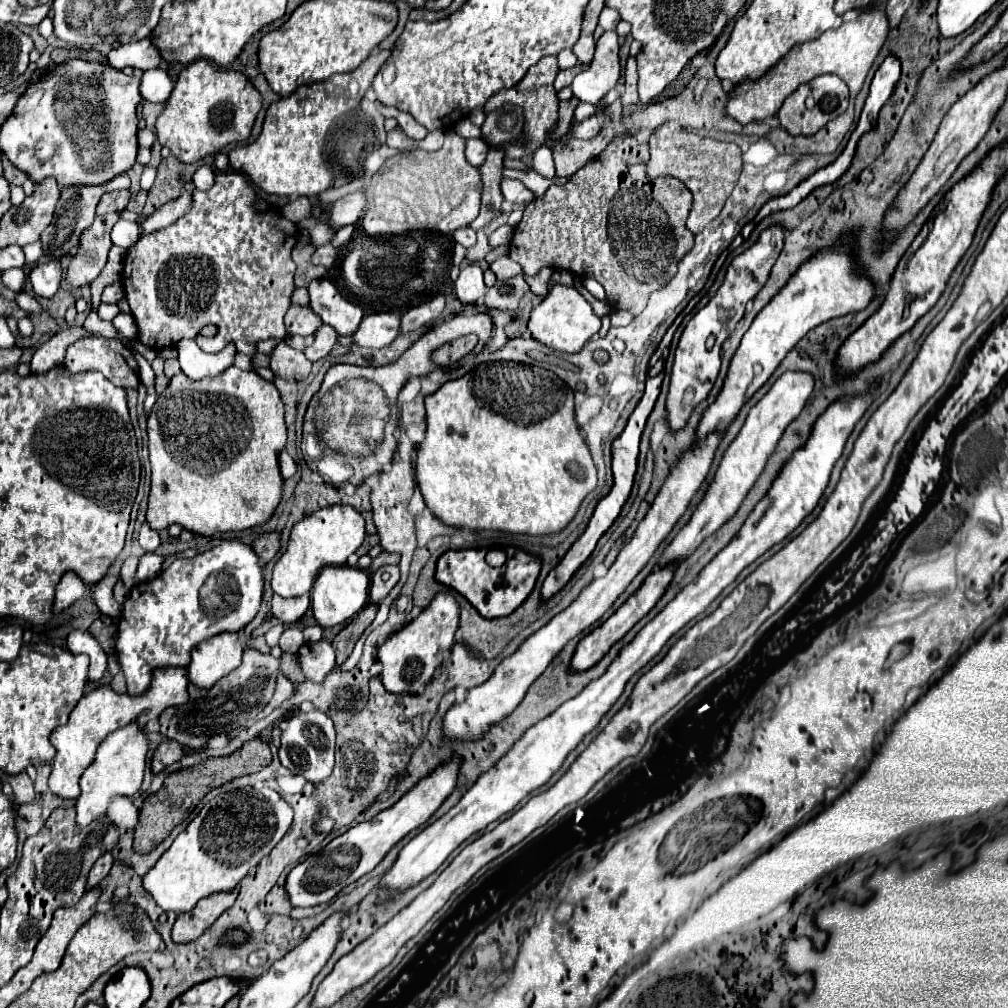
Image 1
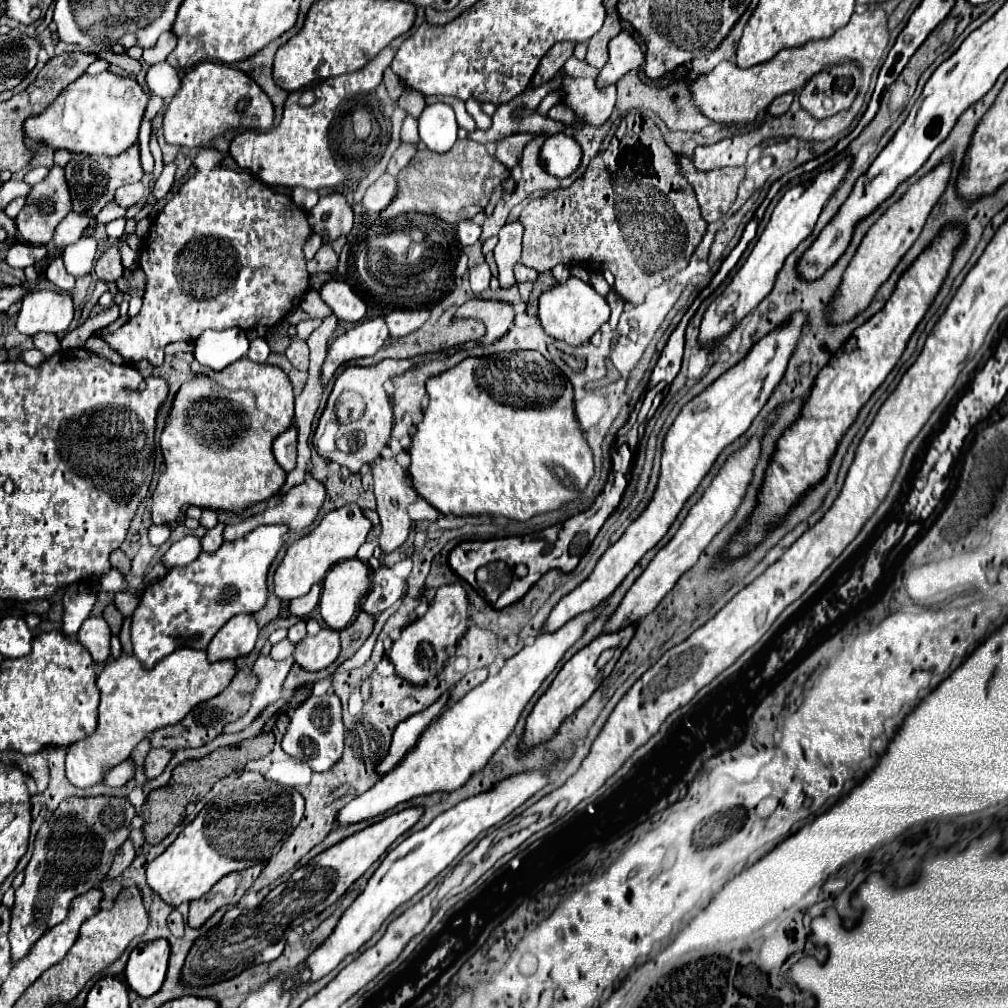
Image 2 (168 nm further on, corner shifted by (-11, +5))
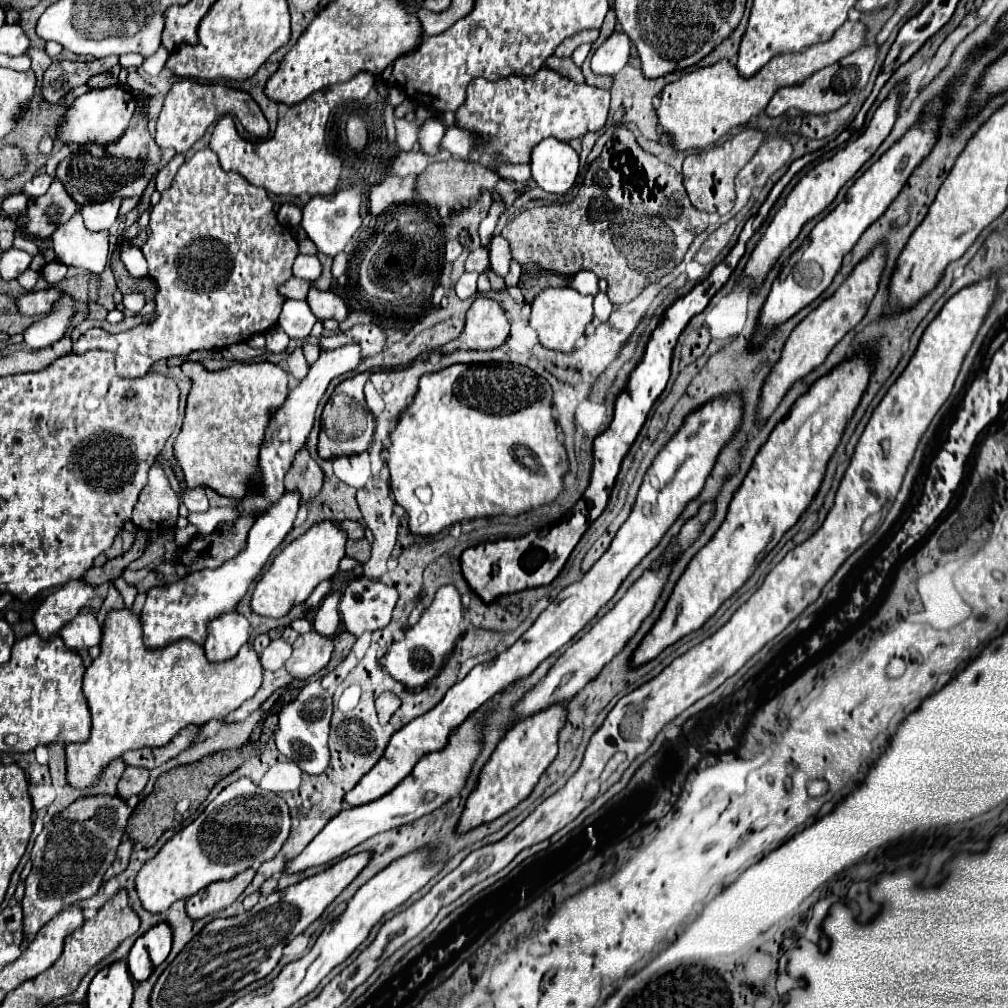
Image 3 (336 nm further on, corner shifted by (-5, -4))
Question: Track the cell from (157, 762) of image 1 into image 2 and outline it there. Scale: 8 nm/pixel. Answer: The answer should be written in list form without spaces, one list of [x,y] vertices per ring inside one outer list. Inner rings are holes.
[[[151,749],[149,755],[145,757],[145,763],[143,763],[147,779],[155,779],[155,777],[159,777],[159,775],[163,773],[163,769],[167,767],[171,755],[173,755],[173,753],[171,753],[169,749]]]

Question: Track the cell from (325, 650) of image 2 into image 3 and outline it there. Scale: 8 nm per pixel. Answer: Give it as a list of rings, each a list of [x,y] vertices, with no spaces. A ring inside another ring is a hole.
[[[311,630],[307,634],[301,634],[293,642],[293,654],[287,660],[285,668],[293,678],[307,680],[327,666],[331,654],[333,654],[333,640]]]

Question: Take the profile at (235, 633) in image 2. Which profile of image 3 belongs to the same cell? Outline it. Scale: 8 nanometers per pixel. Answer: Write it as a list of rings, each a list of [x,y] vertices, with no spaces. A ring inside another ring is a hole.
[[[239,612],[221,614],[209,624],[209,636],[205,642],[205,656],[209,662],[231,660],[237,656],[243,644],[249,640],[249,622]]]

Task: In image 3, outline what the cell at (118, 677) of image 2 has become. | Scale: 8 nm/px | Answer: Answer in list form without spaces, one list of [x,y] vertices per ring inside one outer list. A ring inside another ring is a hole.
[[[129,608],[109,612],[103,624],[103,640],[101,640],[101,654],[93,660],[87,668],[83,678],[83,694],[89,702],[93,726],[91,736],[83,744],[67,744],[67,782],[75,790],[93,788],[103,770],[109,766],[111,760],[119,758],[127,750],[135,748],[157,748],[171,742],[171,738],[185,728],[187,724],[205,724],[209,720],[221,720],[229,712],[241,706],[247,698],[251,698],[257,688],[261,686],[263,668],[259,664],[259,656],[251,646],[243,646],[241,652],[225,662],[207,662],[203,646],[191,640],[179,640],[175,644],[165,646],[165,650],[147,650],[143,646],[143,634],[139,616],[133,616]]]

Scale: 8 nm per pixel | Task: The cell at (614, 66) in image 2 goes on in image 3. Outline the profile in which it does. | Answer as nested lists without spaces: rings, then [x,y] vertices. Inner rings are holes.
[[[613,32],[591,58],[591,70],[595,74],[609,74],[615,76],[621,72],[629,60],[631,42],[623,32]]]

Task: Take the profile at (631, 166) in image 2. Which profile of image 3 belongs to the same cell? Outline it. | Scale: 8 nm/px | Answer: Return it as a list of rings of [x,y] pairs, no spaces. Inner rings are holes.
[[[619,126],[611,140],[605,144],[601,156],[591,164],[585,174],[577,196],[571,202],[531,208],[515,216],[505,228],[503,236],[511,244],[513,260],[521,266],[537,264],[543,270],[551,270],[563,276],[573,276],[581,270],[591,270],[597,278],[607,280],[607,294],[613,304],[627,304],[637,298],[649,284],[659,282],[665,274],[673,272],[673,268],[683,260],[693,240],[707,228],[707,214],[697,210],[683,188],[683,176],[661,162],[657,156],[645,152],[633,132],[625,126]]]

